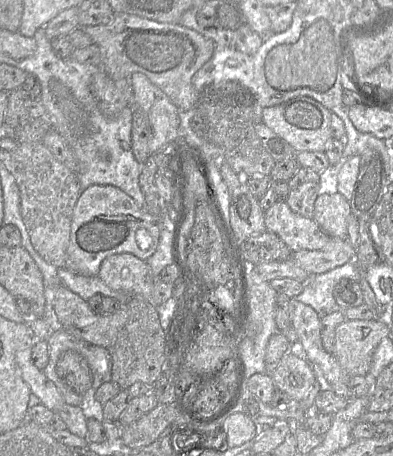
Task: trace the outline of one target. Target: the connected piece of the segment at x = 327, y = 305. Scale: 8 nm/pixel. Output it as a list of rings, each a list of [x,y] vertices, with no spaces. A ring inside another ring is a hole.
[[[353,261],[321,274],[310,275],[305,282],[303,292],[295,299],[311,306],[320,316],[333,312],[337,304],[334,298],[335,286],[343,278],[360,282],[361,270]]]

